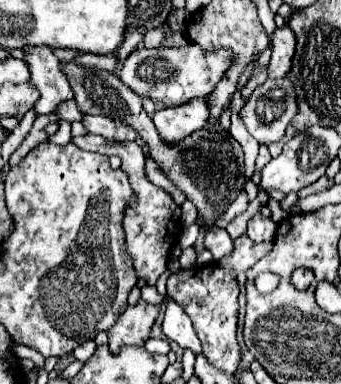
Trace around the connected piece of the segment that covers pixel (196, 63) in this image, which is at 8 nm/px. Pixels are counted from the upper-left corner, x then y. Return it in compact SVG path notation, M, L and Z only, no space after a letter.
M197 44L181 46L181 48L137 48L123 64L123 72L119 78L127 88L137 92L139 96L151 98L159 106L181 106L191 98L207 96L213 92L221 76L231 64L231 52L205 52Z

